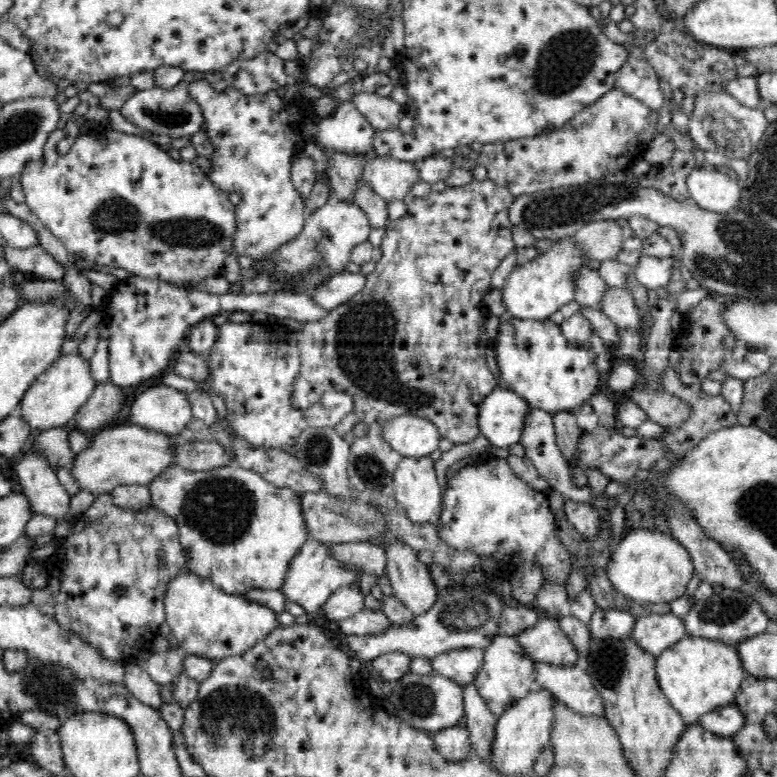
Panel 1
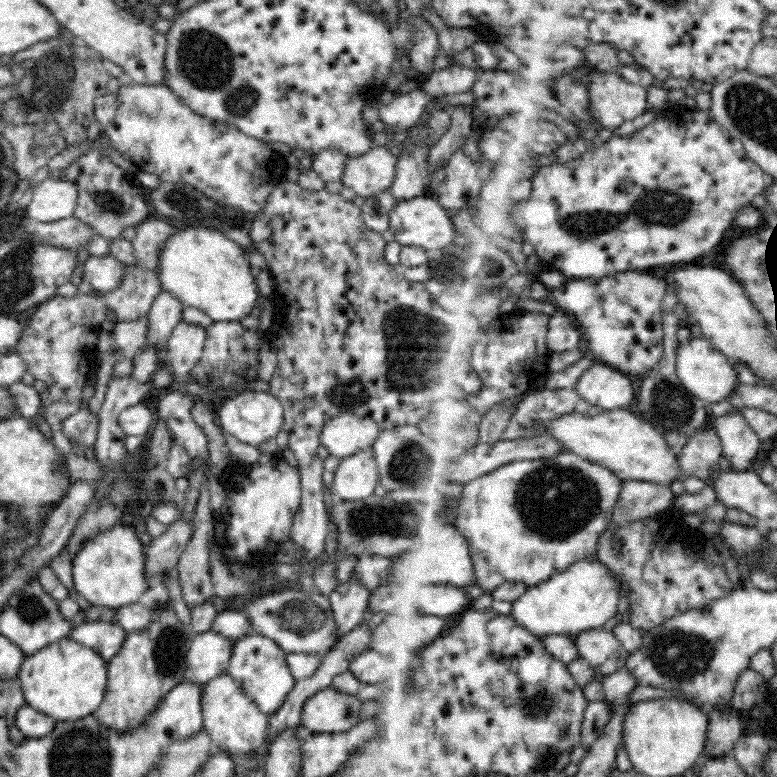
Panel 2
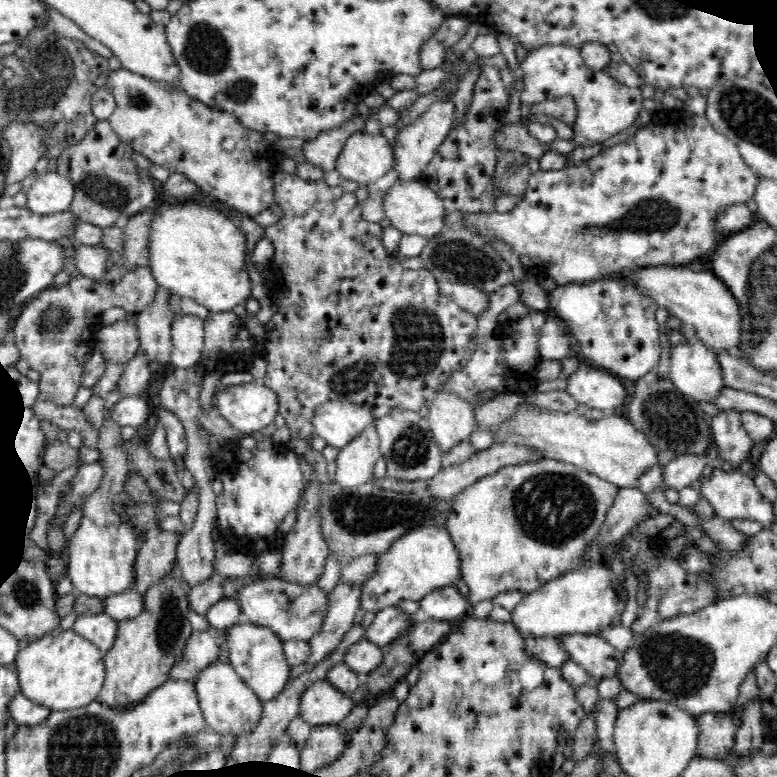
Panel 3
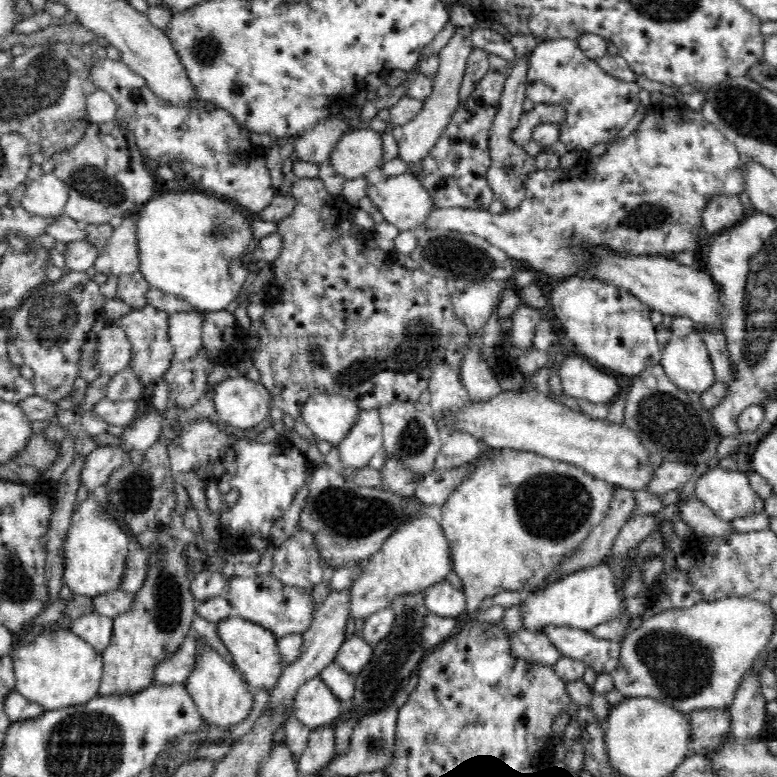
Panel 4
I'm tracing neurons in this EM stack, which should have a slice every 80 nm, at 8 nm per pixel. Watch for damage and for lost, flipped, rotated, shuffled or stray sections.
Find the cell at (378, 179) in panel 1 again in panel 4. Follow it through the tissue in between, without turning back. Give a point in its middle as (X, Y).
(357, 154)

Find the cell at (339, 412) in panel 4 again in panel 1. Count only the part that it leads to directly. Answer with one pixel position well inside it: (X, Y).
(413, 436)

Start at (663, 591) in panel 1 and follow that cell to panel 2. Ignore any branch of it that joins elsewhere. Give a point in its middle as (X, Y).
(110, 572)

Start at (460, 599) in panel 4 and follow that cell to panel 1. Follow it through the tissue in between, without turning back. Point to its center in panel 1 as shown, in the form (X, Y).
(345, 602)

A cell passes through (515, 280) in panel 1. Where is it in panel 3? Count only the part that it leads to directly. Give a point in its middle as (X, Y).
(195, 251)

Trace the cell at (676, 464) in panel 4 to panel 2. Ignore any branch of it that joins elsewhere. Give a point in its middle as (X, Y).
(702, 452)

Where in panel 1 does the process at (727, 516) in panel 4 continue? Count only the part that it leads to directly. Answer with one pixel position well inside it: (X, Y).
(5, 523)

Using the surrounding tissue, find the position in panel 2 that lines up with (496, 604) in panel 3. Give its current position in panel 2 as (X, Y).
(498, 596)

